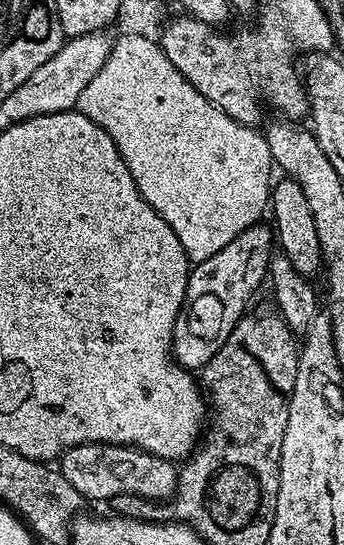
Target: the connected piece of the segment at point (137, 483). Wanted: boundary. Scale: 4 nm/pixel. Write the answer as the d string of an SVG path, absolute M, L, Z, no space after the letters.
M85 442L72 446L60 459L64 480L82 494L83 499L105 503L121 494L135 494L151 500L170 500L178 486L178 471L169 458L160 458L135 446L117 446L111 442Z

